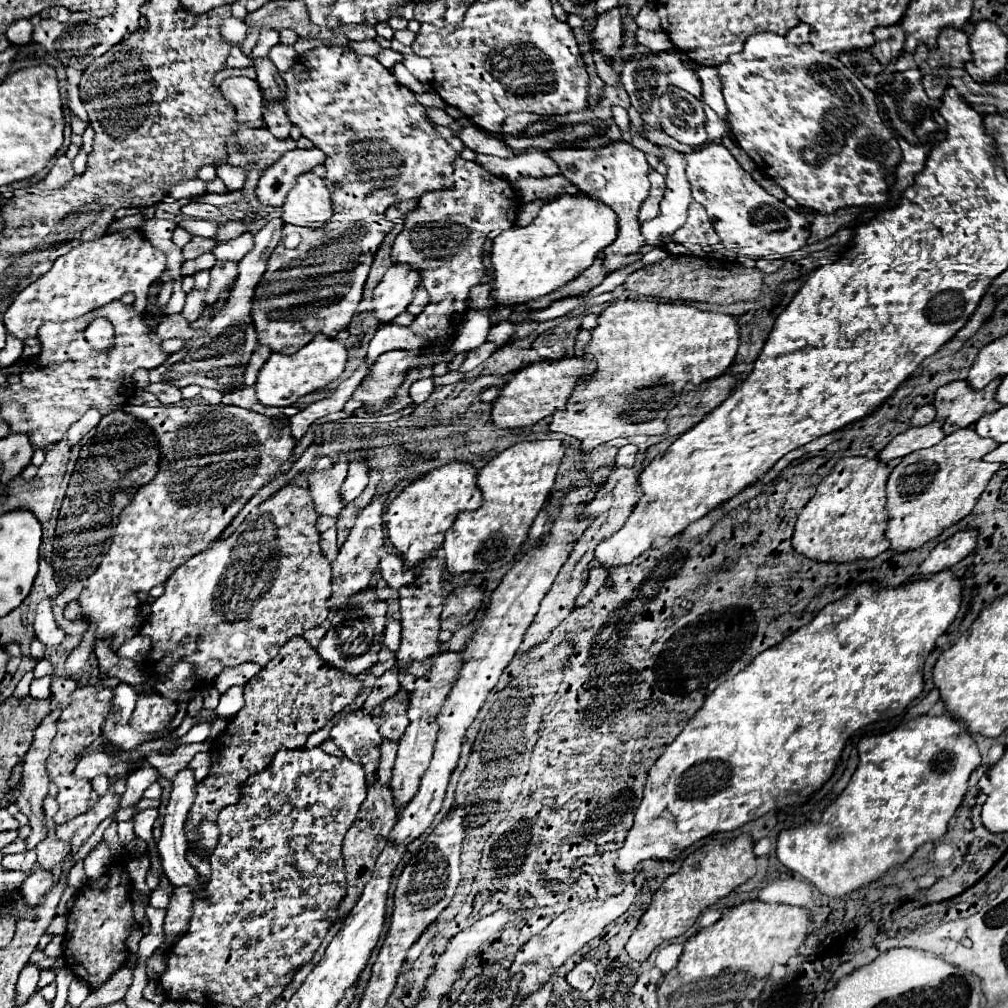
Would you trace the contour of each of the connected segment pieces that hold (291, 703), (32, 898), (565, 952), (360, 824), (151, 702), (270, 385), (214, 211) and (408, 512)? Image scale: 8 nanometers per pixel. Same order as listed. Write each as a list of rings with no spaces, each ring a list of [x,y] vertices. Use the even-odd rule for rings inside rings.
[[[303,637],[291,639],[281,647],[279,655],[267,663],[247,685],[245,685],[245,707],[231,719],[225,731],[213,741],[211,773],[197,783],[195,803],[187,815],[187,841],[199,857],[209,859],[211,853],[201,849],[197,833],[201,821],[217,821],[223,807],[239,803],[239,785],[247,777],[265,771],[279,749],[305,747],[307,737],[325,727],[353,699],[363,691],[363,683],[355,675],[347,675],[319,659],[317,651]]]
[[[37,867],[35,871],[33,871],[33,875],[23,883],[23,887],[21,887],[21,895],[23,895],[23,899],[25,899],[25,903],[29,905],[29,907],[37,907],[39,905],[39,901],[41,901],[41,897],[47,893],[47,891],[51,891],[51,887],[53,887],[53,877],[51,877],[51,873],[49,871],[43,871],[41,867]]]
[[[637,873],[637,877],[623,889],[623,893],[609,897],[605,901],[593,899],[589,903],[583,903],[575,909],[567,909],[565,913],[561,913],[559,917],[555,917],[541,933],[537,933],[535,937],[531,937],[515,955],[515,961],[509,969],[509,975],[521,973],[521,981],[519,981],[519,993],[515,997],[515,1003],[519,1005],[527,995],[539,991],[539,987],[543,987],[543,983],[547,983],[547,979],[569,961],[571,955],[575,955],[583,945],[587,945],[591,939],[595,939],[597,935],[601,935],[601,931],[613,923],[617,917],[621,917],[633,903],[637,891],[643,885],[643,873]]]
[[[375,781],[371,787],[367,787],[367,799],[365,799],[365,803],[359,809],[355,825],[347,831],[345,841],[343,841],[343,859],[345,859],[345,875],[347,875],[347,895],[343,897],[343,901],[339,905],[337,919],[347,917],[347,913],[351,911],[351,907],[355,907],[355,903],[359,901],[359,895],[363,893],[363,887],[371,879],[377,855],[383,851],[383,847],[385,847],[387,839],[389,839],[389,833],[391,833],[395,821],[397,821],[397,811],[393,807],[391,789],[387,785],[381,785],[381,783]]]
[[[159,693],[139,695],[137,707],[131,715],[131,727],[139,731],[161,731],[169,727],[173,715],[177,713],[177,703],[165,699]]]
[[[315,335],[311,343],[307,343],[293,355],[273,353],[269,361],[263,365],[263,369],[259,371],[259,377],[255,383],[257,399],[265,407],[295,405],[299,397],[319,391],[327,387],[331,381],[335,381],[343,373],[345,361],[347,361],[347,349],[343,347],[343,343],[339,343],[337,339],[329,339],[325,335]]]
[[[189,203],[183,207],[183,213],[197,219],[219,219],[223,215],[219,207],[207,205],[207,203]]]
[[[459,461],[443,465],[403,489],[403,493],[389,503],[385,513],[389,541],[401,553],[403,565],[413,569],[425,559],[433,557],[443,545],[445,531],[455,523],[457,515],[461,511],[475,511],[481,507],[481,503],[483,499],[477,487],[477,471]]]

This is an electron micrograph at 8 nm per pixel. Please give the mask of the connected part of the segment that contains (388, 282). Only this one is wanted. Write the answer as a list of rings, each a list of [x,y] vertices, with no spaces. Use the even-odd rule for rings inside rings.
[[[393,263],[373,291],[375,317],[383,323],[389,323],[393,317],[403,313],[411,305],[419,283],[421,277],[415,267],[405,263]]]

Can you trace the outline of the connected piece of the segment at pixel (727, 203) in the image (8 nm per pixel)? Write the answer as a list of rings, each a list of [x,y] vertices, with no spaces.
[[[709,143],[685,159],[685,175],[691,183],[693,199],[707,209],[711,225],[727,249],[751,259],[777,259],[791,255],[807,243],[811,223],[757,185],[723,145]]]

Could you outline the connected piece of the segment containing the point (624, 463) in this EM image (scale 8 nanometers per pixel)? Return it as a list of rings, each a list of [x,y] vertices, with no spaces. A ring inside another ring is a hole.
[[[635,445],[621,447],[619,453],[617,453],[617,459],[615,459],[615,465],[617,467],[633,467],[635,459],[637,459],[637,453],[639,453],[639,447],[635,447]]]

